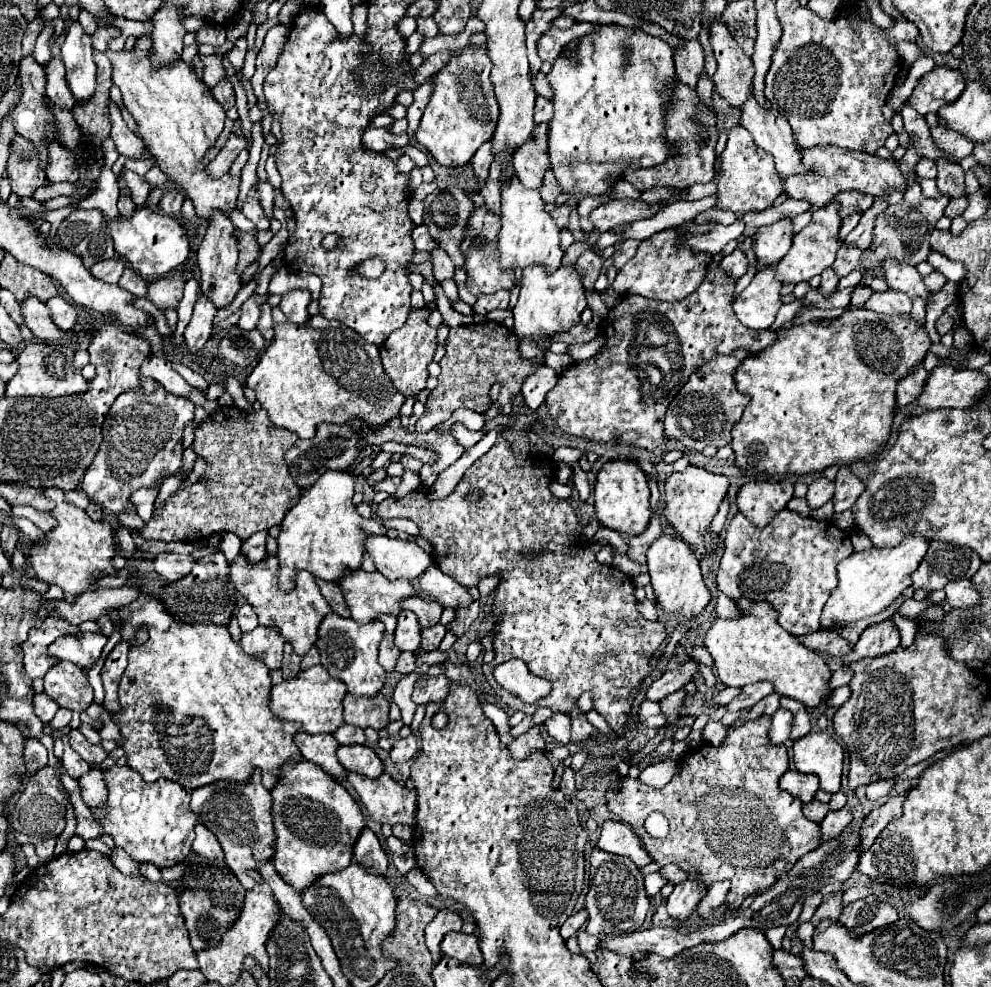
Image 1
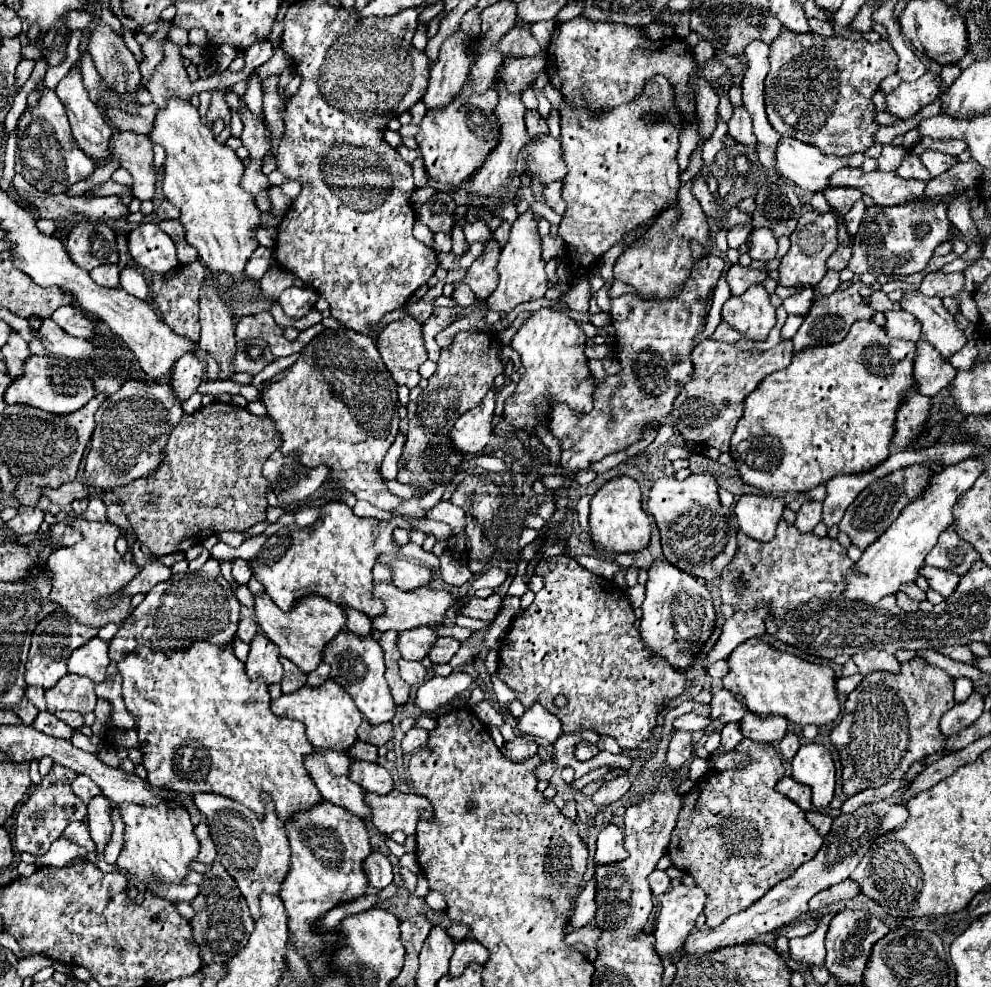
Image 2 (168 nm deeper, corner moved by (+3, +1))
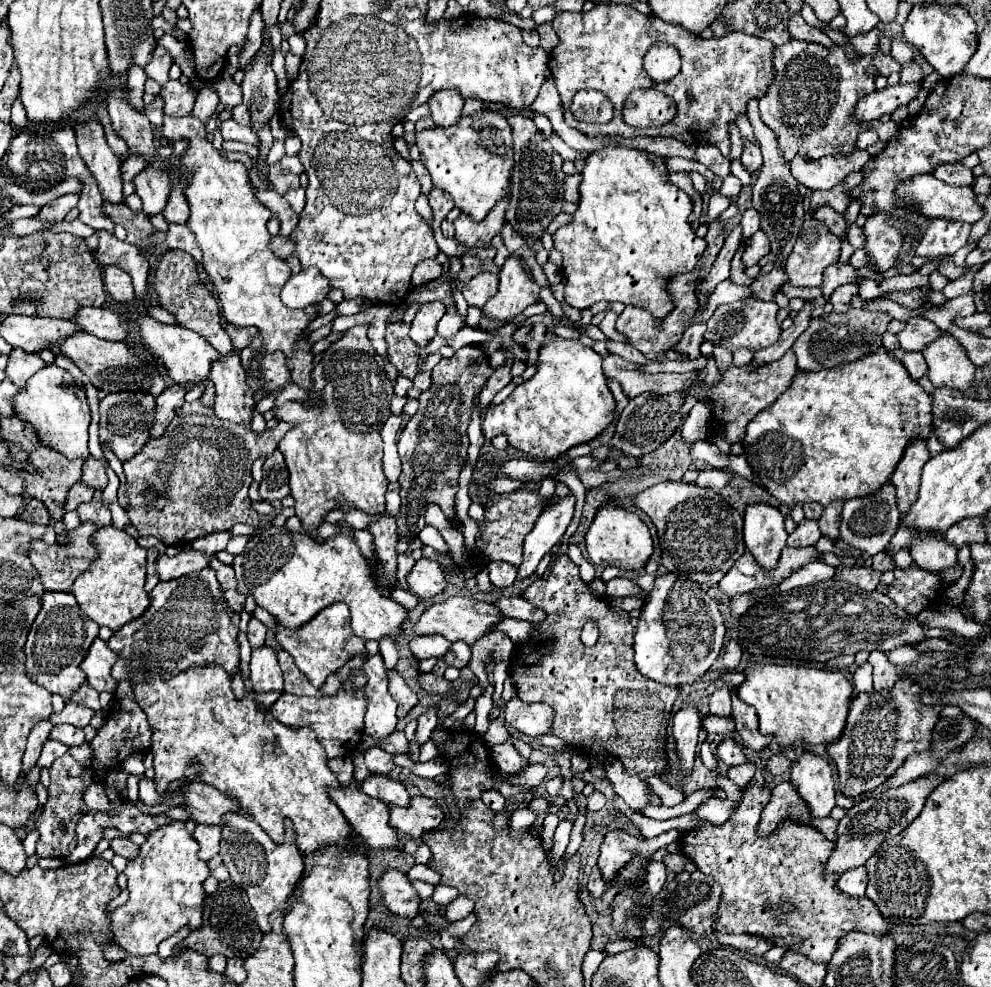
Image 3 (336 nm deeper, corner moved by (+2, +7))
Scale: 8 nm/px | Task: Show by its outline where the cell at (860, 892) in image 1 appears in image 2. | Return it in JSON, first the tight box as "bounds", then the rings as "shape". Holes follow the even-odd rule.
{"bounds":[790,913,834,968],"shape":[[[834,913],[823,915],[816,930],[814,930],[814,934],[790,940],[790,958],[794,962],[804,964],[806,968],[824,966],[824,954],[826,954],[824,938],[826,938],[829,923],[834,916]]]}

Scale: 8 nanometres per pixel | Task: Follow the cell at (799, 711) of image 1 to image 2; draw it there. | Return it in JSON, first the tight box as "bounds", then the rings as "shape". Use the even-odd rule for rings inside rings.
{"bounds":[779,732,800,762],"shape":[[[788,732],[779,743],[781,757],[787,762],[791,762],[794,754],[798,752],[798,748],[800,748],[800,736],[792,734],[792,732]]]}

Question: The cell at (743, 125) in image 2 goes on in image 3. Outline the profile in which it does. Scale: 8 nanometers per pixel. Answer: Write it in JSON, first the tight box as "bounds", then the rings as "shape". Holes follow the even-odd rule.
{"bounds":[741,140,761,172],"shape":[[[743,140],[743,154],[741,154],[741,162],[749,172],[755,172],[757,168],[761,168],[761,148],[749,140]]]}

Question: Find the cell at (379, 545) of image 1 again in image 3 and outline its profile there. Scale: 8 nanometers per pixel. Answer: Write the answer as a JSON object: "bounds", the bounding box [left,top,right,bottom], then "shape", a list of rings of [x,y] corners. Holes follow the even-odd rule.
{"bounds":[407,558,445,598],"shape":[[[421,558],[415,562],[413,570],[407,574],[409,590],[421,598],[433,598],[445,588],[441,566],[435,560]]]}

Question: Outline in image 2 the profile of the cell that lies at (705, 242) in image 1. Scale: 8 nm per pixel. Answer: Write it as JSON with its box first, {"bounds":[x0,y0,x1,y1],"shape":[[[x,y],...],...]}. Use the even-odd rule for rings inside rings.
{"bounds":[728,224,752,248],"shape":[[[738,224],[738,226],[734,226],[728,232],[728,246],[730,248],[740,248],[746,242],[750,232],[752,232],[752,224]]]}

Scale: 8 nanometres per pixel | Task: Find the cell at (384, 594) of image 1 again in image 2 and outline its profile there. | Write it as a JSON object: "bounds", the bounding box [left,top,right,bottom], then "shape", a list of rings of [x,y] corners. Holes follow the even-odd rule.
{"bounds":[372,584,464,632],"shape":[[[374,584],[374,596],[380,598],[386,606],[386,614],[374,618],[372,628],[386,632],[386,630],[396,630],[396,632],[404,632],[404,630],[412,630],[412,628],[420,628],[420,626],[438,626],[444,624],[446,612],[450,608],[456,608],[456,612],[460,612],[460,608],[464,604],[458,604],[458,600],[446,592],[446,590],[432,590],[432,588],[418,588],[412,592],[402,592],[398,590],[394,584]]]}

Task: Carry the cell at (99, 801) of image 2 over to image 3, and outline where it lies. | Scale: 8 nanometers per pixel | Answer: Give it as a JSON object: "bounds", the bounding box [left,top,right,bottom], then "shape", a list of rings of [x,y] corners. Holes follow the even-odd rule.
{"bounds":[111,838,139,858],"shape":[[[117,838],[117,840],[111,840],[111,850],[115,854],[121,854],[125,858],[131,858],[139,850],[139,846],[135,846],[129,838]]]}

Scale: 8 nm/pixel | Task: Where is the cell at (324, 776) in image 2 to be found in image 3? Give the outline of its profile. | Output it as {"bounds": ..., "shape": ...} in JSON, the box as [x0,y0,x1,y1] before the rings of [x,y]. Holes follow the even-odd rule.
{"bounds":[329,778,397,848],"shape":[[[353,778],[347,786],[329,788],[331,800],[341,808],[353,830],[365,838],[373,848],[395,848],[397,832],[389,826],[387,806],[361,792],[359,782]]]}

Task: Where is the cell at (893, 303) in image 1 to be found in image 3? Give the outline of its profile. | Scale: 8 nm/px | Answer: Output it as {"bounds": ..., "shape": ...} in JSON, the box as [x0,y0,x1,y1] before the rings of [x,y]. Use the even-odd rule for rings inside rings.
{"bounds":[897,316,939,352],"shape":[[[915,316],[905,322],[905,328],[897,334],[897,340],[903,350],[917,352],[917,350],[923,350],[925,344],[935,340],[937,336],[939,336],[939,330],[931,320],[923,318],[923,316]]]}

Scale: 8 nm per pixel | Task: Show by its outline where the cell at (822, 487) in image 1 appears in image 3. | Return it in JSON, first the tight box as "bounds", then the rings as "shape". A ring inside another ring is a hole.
{"bounds":[787,520,821,546],"shape":[[[803,520],[795,532],[789,534],[787,538],[787,544],[791,546],[807,546],[807,544],[815,544],[821,536],[821,530],[819,530],[819,522],[817,520]]]}

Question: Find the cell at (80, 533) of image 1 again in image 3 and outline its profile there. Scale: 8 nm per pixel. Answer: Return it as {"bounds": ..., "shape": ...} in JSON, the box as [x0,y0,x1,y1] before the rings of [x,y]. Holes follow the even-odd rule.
{"bounds":[71,526,149,632],"shape":[[[101,526],[97,528],[97,532],[91,536],[91,544],[95,546],[97,550],[97,558],[91,562],[89,570],[85,570],[71,586],[71,592],[73,596],[77,598],[81,610],[91,618],[95,620],[99,626],[107,626],[111,628],[113,632],[119,630],[125,622],[129,620],[135,620],[137,616],[143,614],[143,610],[149,606],[149,594],[145,592],[145,566],[147,566],[147,550],[139,548],[135,538],[125,534],[123,530],[115,528],[115,526]]]}

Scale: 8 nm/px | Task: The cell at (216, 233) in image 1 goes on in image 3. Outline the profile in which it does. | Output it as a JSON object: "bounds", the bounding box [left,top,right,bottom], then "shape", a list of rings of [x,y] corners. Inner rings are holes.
{"bounds":[209,350,255,424],"shape":[[[239,350],[221,356],[211,364],[209,378],[215,382],[217,400],[215,414],[223,420],[247,424],[251,422],[251,410],[255,406],[253,390],[247,386],[247,374],[241,366]]]}

